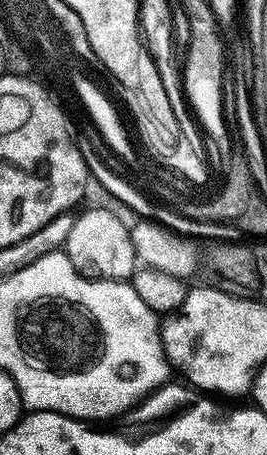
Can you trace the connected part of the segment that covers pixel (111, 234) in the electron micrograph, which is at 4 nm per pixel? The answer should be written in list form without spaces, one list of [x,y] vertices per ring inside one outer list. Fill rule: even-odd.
[[[94,207],[75,216],[62,249],[73,269],[90,280],[126,281],[138,265],[130,229],[122,223],[115,210],[110,211],[102,207]]]

